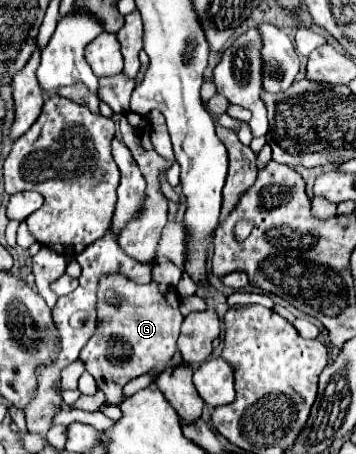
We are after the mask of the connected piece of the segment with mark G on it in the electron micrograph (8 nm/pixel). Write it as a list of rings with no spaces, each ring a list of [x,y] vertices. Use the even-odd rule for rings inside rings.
[[[104,275],[98,284],[97,297],[98,329],[82,349],[80,359],[86,363],[88,373],[96,379],[98,387],[106,393],[106,403],[118,405],[122,403],[122,387],[130,379],[148,373],[154,367],[160,373],[170,365],[184,317],[178,309],[178,291],[160,283],[136,285],[122,275]],[[106,291],[116,291],[121,295],[118,307],[106,303]],[[118,343],[126,349],[126,355],[122,357],[110,353]]]

